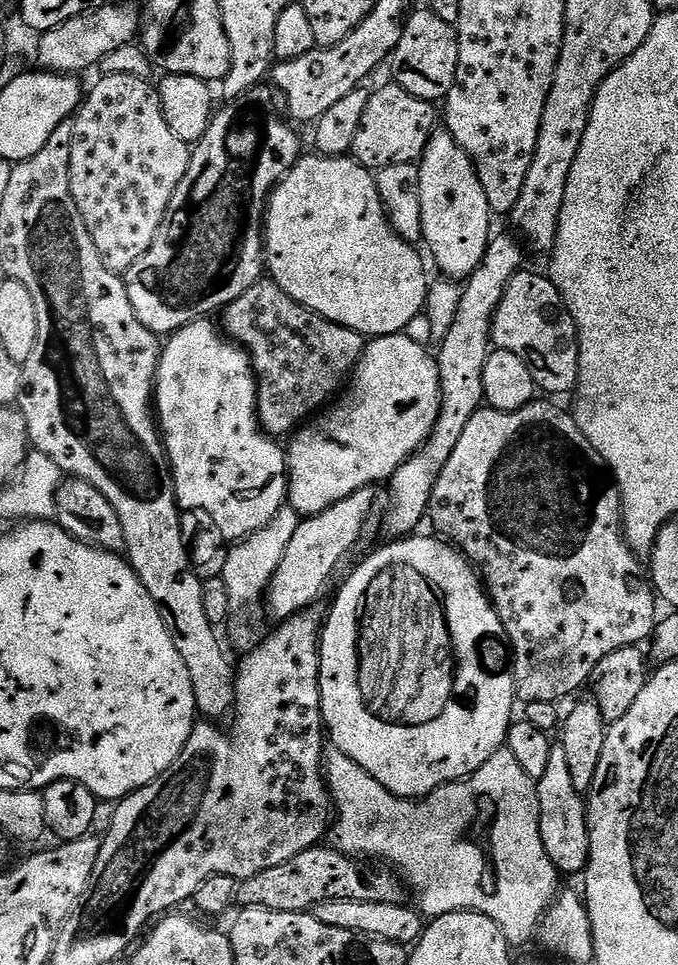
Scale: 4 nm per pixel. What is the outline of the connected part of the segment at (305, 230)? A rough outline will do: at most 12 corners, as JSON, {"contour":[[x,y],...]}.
{"contour":[[355,162],[295,164],[267,275],[365,338],[403,333],[430,275]]}

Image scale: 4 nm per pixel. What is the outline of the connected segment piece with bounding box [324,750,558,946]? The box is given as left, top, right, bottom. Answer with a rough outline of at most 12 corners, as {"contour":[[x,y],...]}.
{"contour":[[495,752],[395,796],[324,757],[331,847],[512,946],[558,895],[536,781]]}

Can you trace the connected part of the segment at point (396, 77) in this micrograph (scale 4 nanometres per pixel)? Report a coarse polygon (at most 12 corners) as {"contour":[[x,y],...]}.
{"contour":[[421,10],[403,21],[391,79],[443,101],[458,74],[458,32]]}

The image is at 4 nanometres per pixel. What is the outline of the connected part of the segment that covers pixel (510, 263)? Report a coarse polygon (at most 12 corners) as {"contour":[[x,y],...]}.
{"contour":[[493,235],[435,353],[440,413],[392,475],[389,537],[415,533],[442,466],[485,403],[502,294],[525,267]]}

